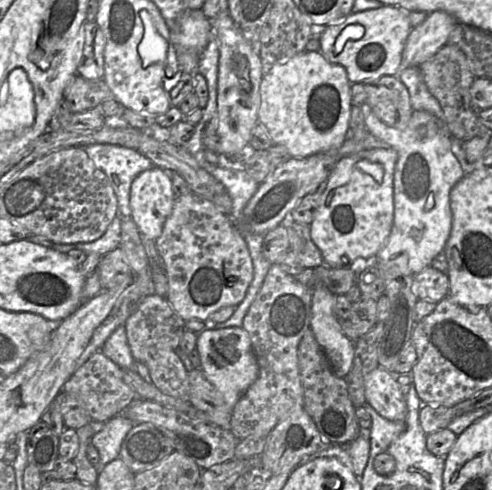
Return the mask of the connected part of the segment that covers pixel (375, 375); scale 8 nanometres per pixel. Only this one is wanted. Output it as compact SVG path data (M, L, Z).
M378 366L365 378L366 402L382 417L404 422L407 416L406 397L394 376Z

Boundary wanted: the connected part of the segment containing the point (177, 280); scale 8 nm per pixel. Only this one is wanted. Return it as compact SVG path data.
M196 193L176 198L155 245L165 265L168 280L166 300L183 320L207 321L221 308L237 307L244 299L253 278L253 263L247 243L230 216L224 215L209 200Z

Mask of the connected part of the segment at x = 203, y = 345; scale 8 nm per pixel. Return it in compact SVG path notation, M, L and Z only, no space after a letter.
M242 327L204 329L198 334L196 349L206 379L222 394L233 411L236 403L258 377L258 364L248 333Z

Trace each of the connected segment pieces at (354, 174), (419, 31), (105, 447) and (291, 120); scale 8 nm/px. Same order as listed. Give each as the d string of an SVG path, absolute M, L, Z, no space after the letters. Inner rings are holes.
M378 147L369 150L364 150L356 154L341 157L333 170L331 171L328 179L326 180L325 190L320 198L320 204L315 213L314 219L310 224L311 239L313 243L320 250L324 263L331 268L350 268L350 264L358 258L376 257L378 252L386 244L393 226L394 219L394 199L393 199L393 182L395 165L398 159L398 154L392 147Z
M433 11L418 26L413 27L402 55L401 70L417 67L443 47L458 21L444 11Z
M124 413L101 424L100 429L92 436L90 443L99 452L97 471L101 471L107 463L119 457L123 440L134 426L135 423Z
M304 51L272 65L264 74L260 84L258 122L267 128L274 145L285 146L294 158L334 151L349 136L351 85L347 71L342 65L330 62L320 51Z

